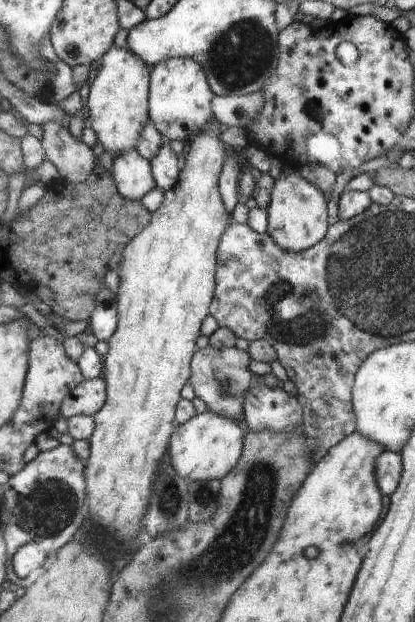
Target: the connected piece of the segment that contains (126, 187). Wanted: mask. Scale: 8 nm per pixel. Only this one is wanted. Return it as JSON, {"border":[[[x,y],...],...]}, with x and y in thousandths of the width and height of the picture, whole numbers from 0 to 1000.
{"border":[[[306,241],[272,252],[272,286],[282,305],[304,320],[337,322],[376,301],[364,260],[330,241]]]}

